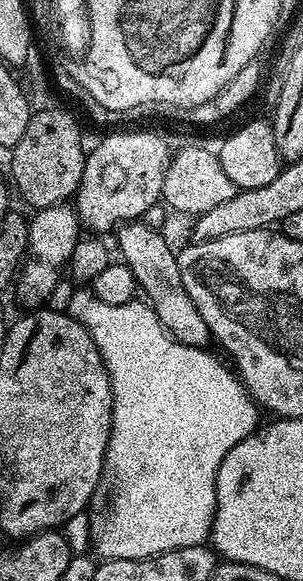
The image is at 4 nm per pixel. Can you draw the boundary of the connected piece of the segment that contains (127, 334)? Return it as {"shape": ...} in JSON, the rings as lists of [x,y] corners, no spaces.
{"shape":[[[78,289],[70,295],[70,300],[64,304],[66,314],[70,315],[84,325],[88,337],[96,345],[100,357],[107,362],[106,371],[110,375],[110,388],[112,389],[112,421],[110,422],[110,440],[106,446],[106,464],[102,466],[101,486],[106,487],[106,508],[98,511],[90,519],[90,539],[94,542],[93,554],[99,560],[108,559],[151,559],[160,553],[168,553],[172,549],[184,549],[185,547],[200,547],[209,540],[210,527],[214,523],[214,510],[216,509],[216,477],[224,457],[240,441],[244,441],[249,435],[254,434],[259,426],[258,414],[260,408],[250,397],[250,392],[242,386],[241,379],[229,366],[226,367],[213,355],[213,350],[204,347],[189,347],[180,341],[176,341],[162,328],[160,321],[155,319],[154,312],[149,310],[147,304],[142,301],[126,303],[125,305],[107,305],[94,295],[93,290]]]}

